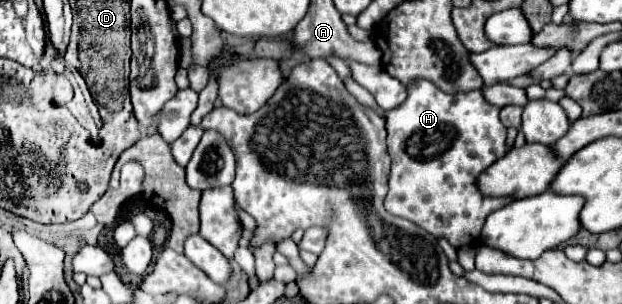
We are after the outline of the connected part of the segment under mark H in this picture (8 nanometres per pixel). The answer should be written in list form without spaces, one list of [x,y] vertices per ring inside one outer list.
[[[416,81],[408,87],[406,101],[386,113],[386,131],[388,153],[392,157],[386,211],[416,223],[418,227],[432,233],[436,239],[446,239],[456,249],[480,243],[480,231],[488,213],[500,209],[500,205],[508,205],[514,201],[512,197],[484,201],[484,195],[476,187],[478,175],[488,169],[490,163],[508,153],[506,127],[498,119],[498,107],[486,103],[480,89],[448,95],[436,85],[430,85],[430,81]]]

